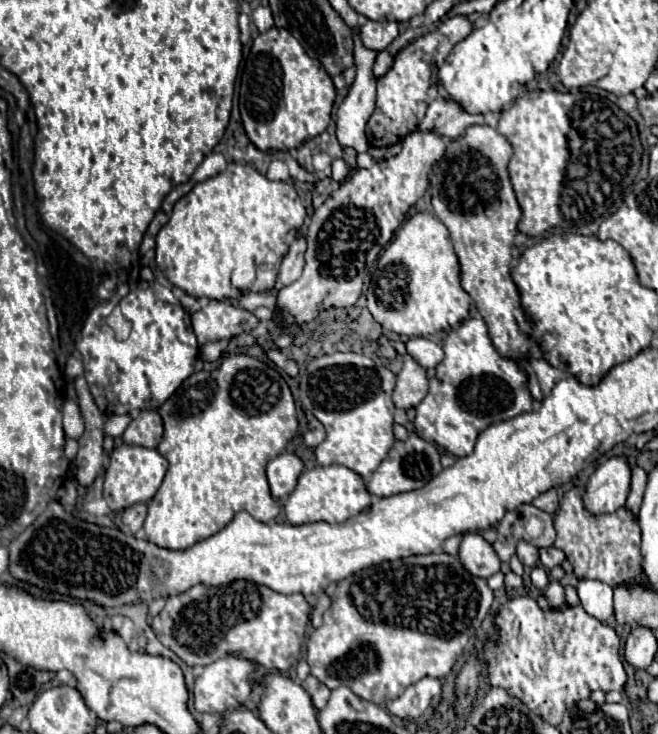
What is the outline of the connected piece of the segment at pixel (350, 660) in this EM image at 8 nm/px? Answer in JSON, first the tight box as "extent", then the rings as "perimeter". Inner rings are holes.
{"extent":[308,553,494,705],"perimeter":[[[448,553],[412,555],[406,559],[384,561],[340,581],[332,595],[332,605],[324,613],[322,627],[308,639],[308,663],[312,675],[330,689],[346,685],[358,697],[376,705],[400,697],[408,685],[426,675],[444,679],[474,637],[478,625],[482,625],[478,619],[480,609],[484,619],[494,601],[486,579],[472,577],[468,571],[460,569],[460,565],[448,567],[446,563],[460,563],[460,559]]]}

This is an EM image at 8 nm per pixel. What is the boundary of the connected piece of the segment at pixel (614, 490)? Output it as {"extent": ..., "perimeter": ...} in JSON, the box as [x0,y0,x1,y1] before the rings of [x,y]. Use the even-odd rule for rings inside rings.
{"extent":[584,457,632,515],"perimeter":[[[624,457],[606,459],[590,477],[584,487],[584,507],[592,515],[614,513],[624,507],[630,493],[632,469]]]}

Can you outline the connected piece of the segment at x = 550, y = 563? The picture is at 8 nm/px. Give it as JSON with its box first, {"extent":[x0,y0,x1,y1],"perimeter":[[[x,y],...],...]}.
{"extent":[540,547,566,571],"perimeter":[[[556,547],[540,549],[540,563],[542,563],[548,571],[550,571],[550,569],[554,569],[556,565],[560,565],[564,559],[566,559],[566,557],[564,557],[564,553],[562,553],[560,549],[556,549]]]}

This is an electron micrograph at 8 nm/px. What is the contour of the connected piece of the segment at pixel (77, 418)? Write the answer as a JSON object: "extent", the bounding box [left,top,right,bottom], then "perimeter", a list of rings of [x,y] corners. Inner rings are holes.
{"extent":[62,399,84,439],"perimeter":[[[68,399],[68,401],[63,404],[62,412],[64,433],[66,433],[68,437],[78,439],[78,437],[84,433],[84,419],[82,419],[82,413],[80,413],[78,403],[74,403],[74,401]]]}

